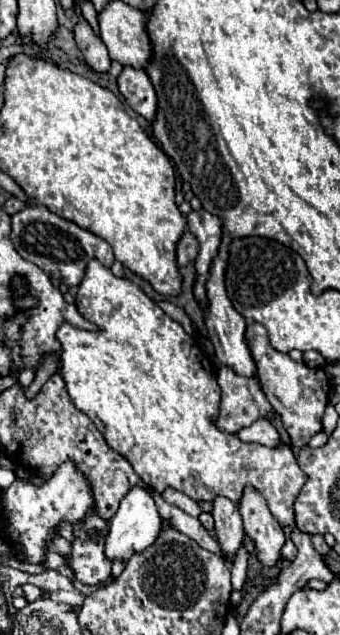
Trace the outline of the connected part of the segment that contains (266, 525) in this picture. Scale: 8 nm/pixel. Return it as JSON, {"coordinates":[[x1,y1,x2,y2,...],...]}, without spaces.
{"coordinates":[[244,489,240,499,240,513,244,531,254,541,262,565,274,565,280,559,280,549,286,537,276,517,272,517,264,495,256,493,256,489]]}

